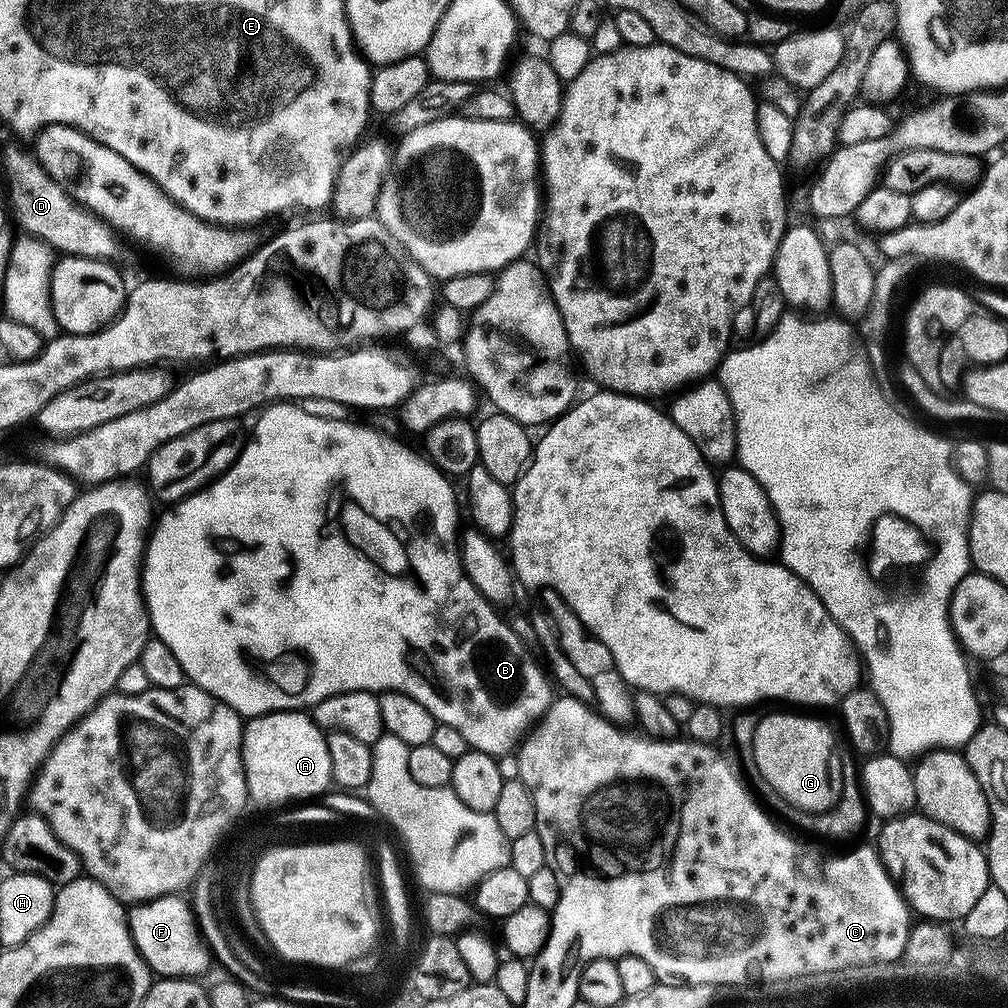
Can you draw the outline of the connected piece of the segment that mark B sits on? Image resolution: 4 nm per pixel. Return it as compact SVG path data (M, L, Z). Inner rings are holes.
M277 402L267 405L255 417L255 419L257 418L256 425L250 428L250 435L247 437L245 446L240 451L237 460L223 474L217 476L211 484L205 484L199 492L193 492L184 500L165 507L168 509L161 516L159 513L158 519L150 532L150 539L146 545L142 565L144 603L148 609L150 628L155 639L166 642L170 646L170 650L174 650L174 656L178 658L185 677L195 687L206 690L211 696L218 698L224 704L228 704L244 718L265 716L268 712L308 710L311 709L313 704L322 702L322 698L330 698L334 694L342 694L343 692L374 692L377 694L401 692L402 694L410 694L410 698L414 698L414 702L422 702L422 706L426 706L426 710L430 710L430 714L434 714L434 718L439 723L454 726L454 730L459 730L466 737L469 749L485 752L495 757L513 751L521 743L525 733L539 721L545 710L550 707L554 699L554 693L548 686L543 672L536 666L531 654L524 649L527 648L525 641L521 640L520 635L516 633L507 619L503 620L496 613L499 611L489 604L487 598L477 590L474 582L464 572L464 564L460 560L460 548L458 547L458 532L456 536L456 527L460 524L460 512L456 509L456 492L452 489L453 481L441 472L428 459L427 455L421 454L419 451L416 453L414 449L407 448L402 441L395 440L394 437L387 436L386 433L379 432L376 428L367 428L364 424L351 424L348 420L327 420L324 416L311 416L304 408L307 407L296 402Z

